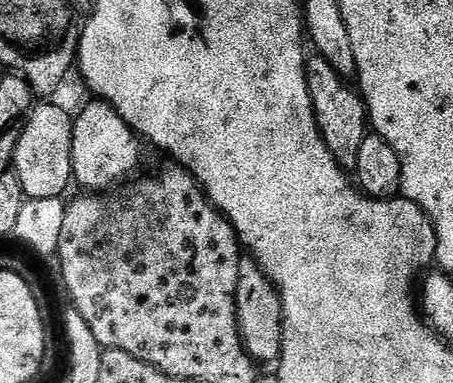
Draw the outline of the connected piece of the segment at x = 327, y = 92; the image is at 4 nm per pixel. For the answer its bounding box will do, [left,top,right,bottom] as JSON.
[306,56,368,171]

